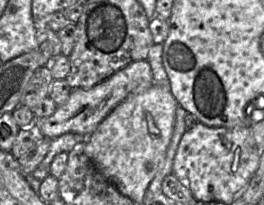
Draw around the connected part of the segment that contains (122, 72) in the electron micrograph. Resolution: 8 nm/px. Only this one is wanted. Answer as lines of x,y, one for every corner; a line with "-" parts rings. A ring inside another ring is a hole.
148,61
132,62
92,88
73,88
68,101
58,106
53,115
35,118
34,124
44,137
55,139
65,133
89,136
107,115
129,96
137,94
154,84
152,69

